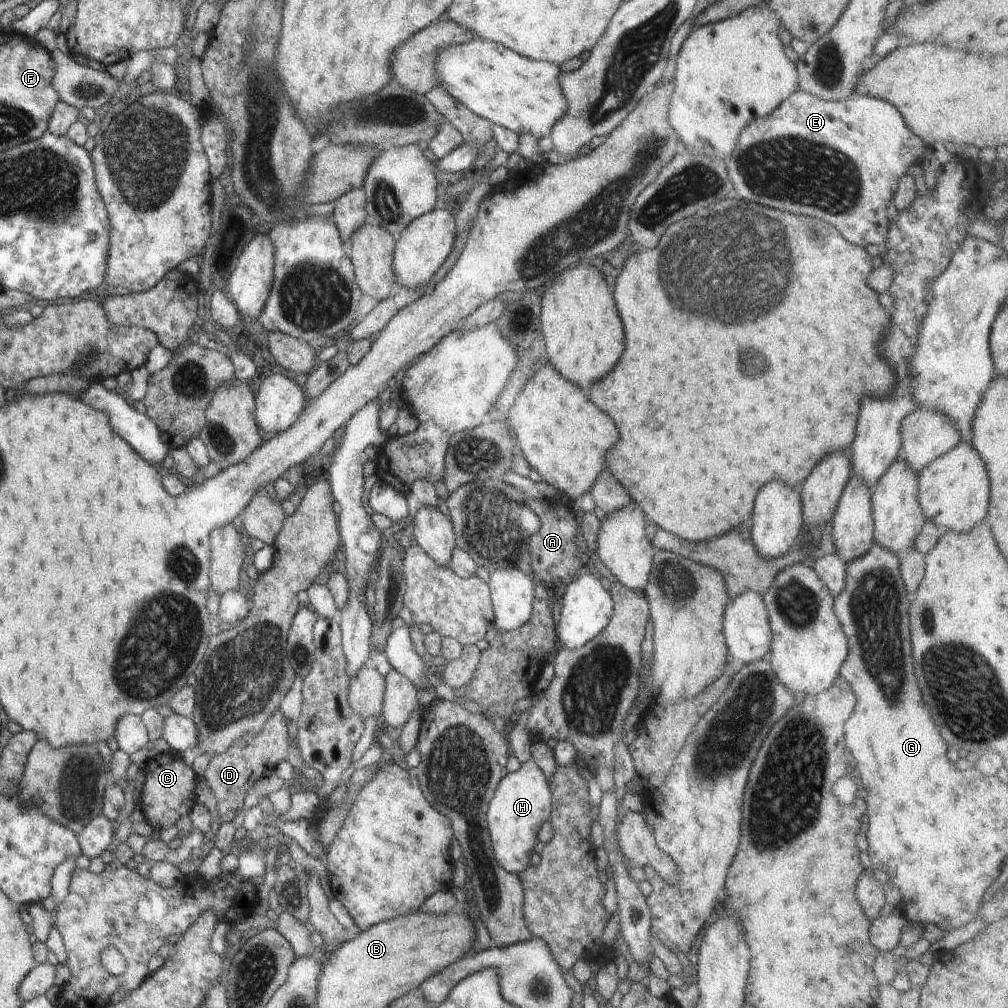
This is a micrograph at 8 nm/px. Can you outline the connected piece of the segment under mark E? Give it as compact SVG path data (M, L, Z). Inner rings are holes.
M798 90L768 116L752 120L740 132L725 164L736 188L735 195L740 198L764 206L774 202L770 208L820 218L832 224L844 240L865 248L868 244L885 244L889 226L886 204L893 199L898 180L912 164L923 164L930 149L922 138L910 132L896 107L879 97L855 91L845 100L829 102Z

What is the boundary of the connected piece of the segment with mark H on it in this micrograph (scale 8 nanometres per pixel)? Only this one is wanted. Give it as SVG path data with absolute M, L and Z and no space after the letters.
M533 759L522 764L518 771L507 773L498 783L488 805L487 820L494 858L504 870L512 874L526 872L535 861L533 850L539 841L538 830L549 821L552 805L549 781Z

